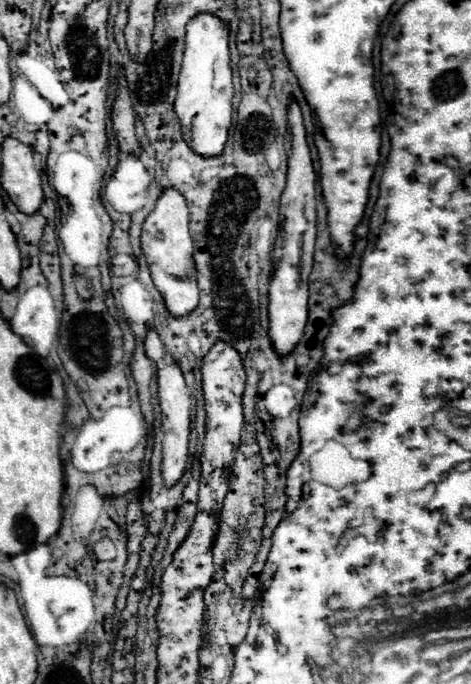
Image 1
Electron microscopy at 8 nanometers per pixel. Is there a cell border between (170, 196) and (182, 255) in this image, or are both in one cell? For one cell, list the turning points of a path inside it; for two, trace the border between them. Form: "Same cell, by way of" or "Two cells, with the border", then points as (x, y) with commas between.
Same cell, by way of (172, 227)

